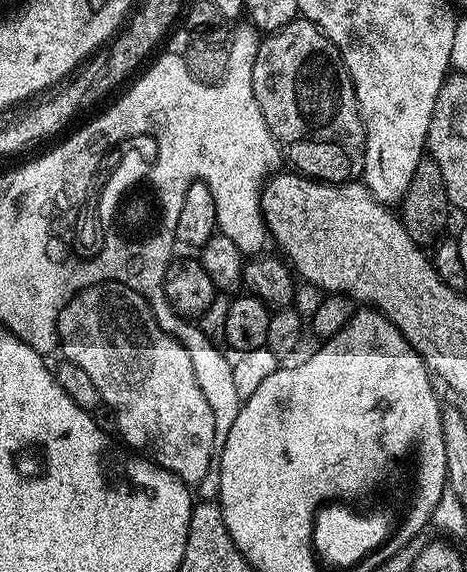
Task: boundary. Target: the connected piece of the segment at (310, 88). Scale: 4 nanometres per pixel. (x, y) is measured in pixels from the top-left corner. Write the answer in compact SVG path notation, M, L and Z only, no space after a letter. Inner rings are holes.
M299 17L284 25L284 29L269 32L258 44L252 85L260 113L264 113L264 121L277 141L285 162L290 162L295 172L323 183L348 183L361 176L366 130L354 83L336 45L315 23Z

